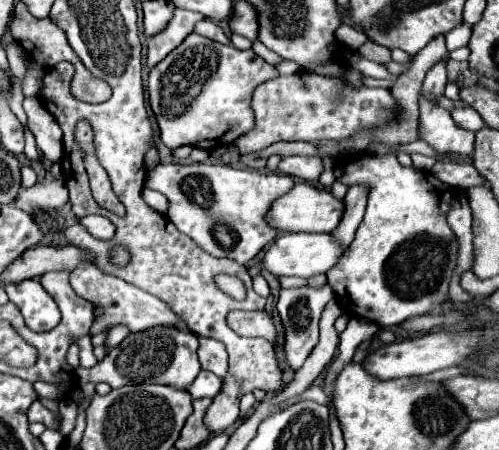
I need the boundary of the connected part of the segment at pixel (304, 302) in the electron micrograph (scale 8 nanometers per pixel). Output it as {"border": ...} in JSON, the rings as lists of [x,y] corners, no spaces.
{"border":[[[328,283],[320,285],[320,289],[308,289],[308,287],[300,287],[300,289],[282,289],[276,309],[282,317],[284,329],[286,329],[286,359],[290,363],[290,367],[294,371],[298,371],[302,367],[302,363],[306,361],[306,357],[310,355],[310,351],[314,349],[314,345],[318,343],[318,321],[320,321],[320,313],[324,311],[324,305],[334,299],[332,287]]]}

